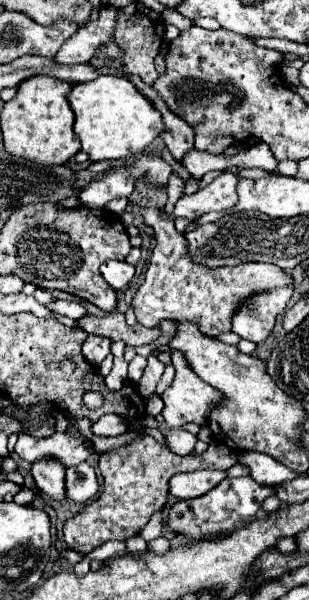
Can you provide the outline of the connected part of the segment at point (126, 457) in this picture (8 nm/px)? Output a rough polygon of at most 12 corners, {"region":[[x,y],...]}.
{"region":[[150,436],[100,456],[102,490],[64,524],[88,554],[136,536],[168,500],[174,474],[228,470],[212,442],[172,456]]}

